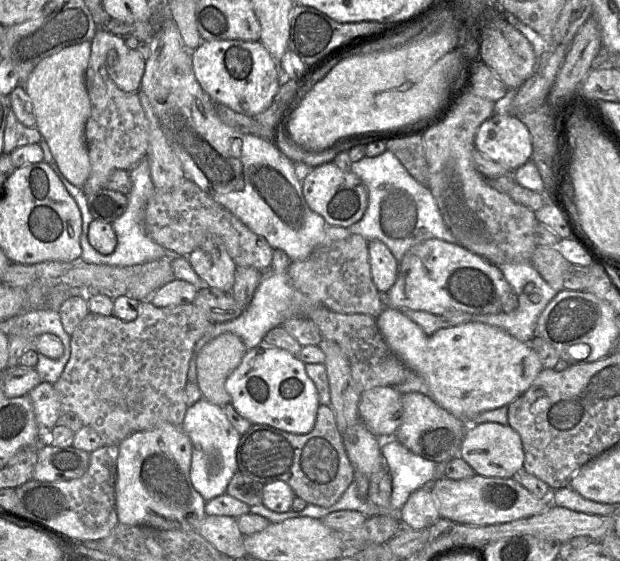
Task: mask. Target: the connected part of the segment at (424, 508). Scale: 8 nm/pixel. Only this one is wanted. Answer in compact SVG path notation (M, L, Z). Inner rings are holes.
M430 486L412 492L399 512L401 523L415 530L426 528L439 518L438 503Z

